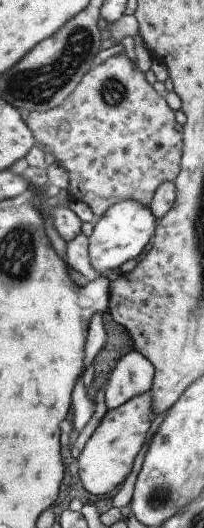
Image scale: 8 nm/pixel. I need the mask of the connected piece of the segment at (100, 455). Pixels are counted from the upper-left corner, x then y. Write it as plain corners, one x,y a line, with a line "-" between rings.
150,392
136,396
120,407
108,410
78,459
78,476
90,494
108,495
126,481
138,453
144,447
154,417
156,417
154,397

